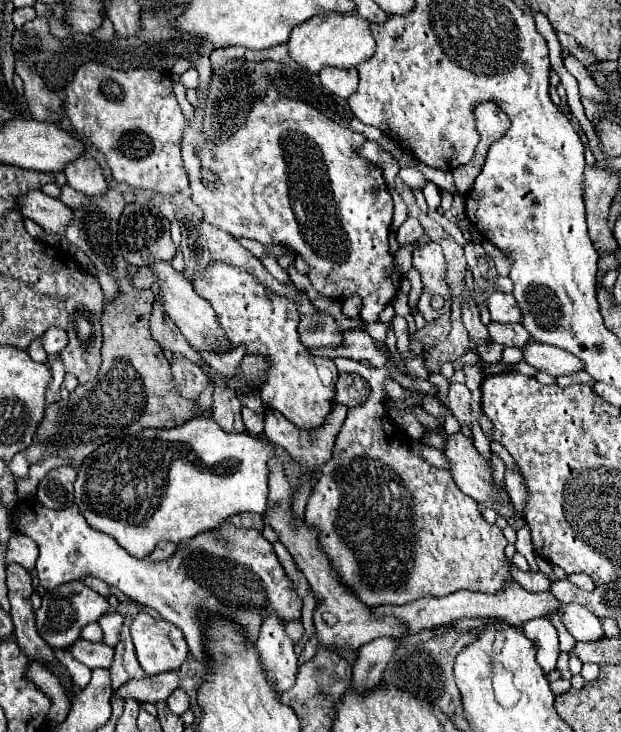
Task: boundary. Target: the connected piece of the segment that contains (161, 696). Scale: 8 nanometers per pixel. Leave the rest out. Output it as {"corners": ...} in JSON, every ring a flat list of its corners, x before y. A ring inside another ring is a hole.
{"corners":[[165,671,161,675,153,677,143,677,139,681,129,681,121,689,115,691,115,695,123,699,135,699,135,701,167,701,167,697,179,687,179,671]]}

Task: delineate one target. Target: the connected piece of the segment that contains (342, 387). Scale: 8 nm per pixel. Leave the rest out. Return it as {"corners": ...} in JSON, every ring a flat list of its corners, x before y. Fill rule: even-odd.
{"corners":[[339,375,337,377,337,399,335,403,343,403,347,407,357,407,369,397,369,385,357,375]]}

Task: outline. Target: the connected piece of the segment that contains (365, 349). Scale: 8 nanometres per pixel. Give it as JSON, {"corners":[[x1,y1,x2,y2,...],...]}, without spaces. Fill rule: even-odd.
{"corners":[[351,329,343,333,345,341,341,341,341,345,337,345,335,349,309,349,311,355,317,357,347,357,347,359,355,359,355,361,369,361,373,367,381,367,385,365,385,355,377,349,375,341,369,337,367,331,361,329]]}

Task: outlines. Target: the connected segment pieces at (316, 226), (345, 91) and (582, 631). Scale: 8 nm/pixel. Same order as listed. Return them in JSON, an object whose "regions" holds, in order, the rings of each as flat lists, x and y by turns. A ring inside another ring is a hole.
{"regions":[[[205,89,203,93,199,93,199,101,201,101,201,109,195,111,195,119,191,121,191,127,185,131,185,137,183,137,183,161,185,161,185,167,187,167,187,173,189,173,189,179,191,179,191,193,193,193,193,201,195,205,203,211,203,217,205,221,209,221,211,225,217,225,219,229,231,233,233,237,247,237,247,239,255,239,259,241,261,245,283,245,283,247,289,247,293,249,297,255,301,255,307,265,309,265,309,279,313,283,313,287,317,289,317,293,321,297,329,297,329,299,343,299,351,293,357,293,361,299,363,299,363,307,361,307,361,319,367,323,367,321,377,321,381,309,391,303,391,299,395,297,395,293,399,291,399,285,401,285,401,279,403,275,397,271,395,267,395,259,393,255,389,253,389,227,391,227,391,219,393,219,393,201,391,201,391,193,389,193,389,185,387,181,383,179,383,171,373,165,371,161,367,161,363,155,355,153,355,149,361,149,363,143,367,141,365,135,361,133,355,133,351,129,345,129,341,125,337,125,335,121,331,121,329,117,325,117,321,111,301,103,301,101,295,101,295,99,287,99,283,95,279,95,275,89,269,89,269,93,261,99,257,99,249,111,249,117,247,117,247,123,237,129,237,133,223,141,223,143,209,143,205,141,205,137,201,135,201,123,203,123,203,109,205,109,205,99,207,99,207,93,209,89],[203,169,209,169,217,175,217,187,215,189,209,189,207,185,203,185,203,179,201,179,201,171]],[[325,67,319,73,319,79,323,87,327,87,331,93,335,93,341,99,347,99,349,95,355,93,359,85,359,75,357,69,335,69,335,67]],[[561,605,561,621,577,641,599,641,605,637,601,621,581,605]]]}

